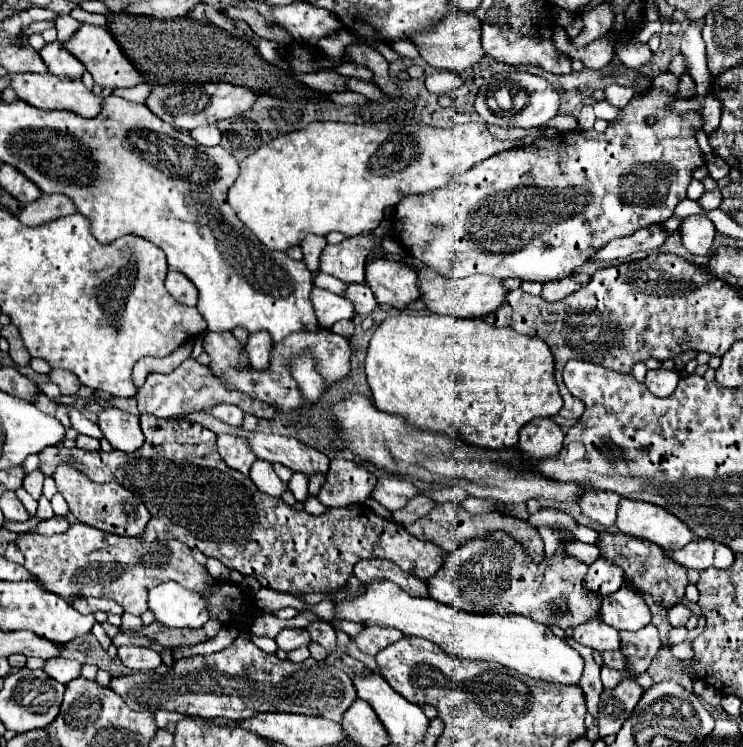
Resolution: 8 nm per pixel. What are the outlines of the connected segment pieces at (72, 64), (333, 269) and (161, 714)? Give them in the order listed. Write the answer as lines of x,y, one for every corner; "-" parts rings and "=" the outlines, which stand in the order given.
59,41
45,43
43,49
39,51
39,55
47,63
49,73
53,73
57,77
81,77
85,73
83,63
79,59
75,59
75,55
71,55
=
359,235
359,237
349,237
337,245
327,245
321,255
321,271
329,273
345,283
365,283
365,265
369,253
375,249
375,235
=
157,711
155,713
155,723
157,723
157,727
161,729
161,727
165,727
169,721
179,721
181,717
187,717
187,715
181,715
181,713
167,713
167,711

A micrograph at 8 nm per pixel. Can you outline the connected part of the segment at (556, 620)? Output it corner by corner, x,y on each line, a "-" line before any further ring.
561,531
561,547
553,557
553,565
529,561
529,557
523,555
521,545
503,533
467,541
445,559
443,567
431,579
427,579
429,597
471,613
519,613
533,617
543,625
573,629
599,615
601,595
589,593
581,585
587,565
565,555
563,549
569,541
571,537

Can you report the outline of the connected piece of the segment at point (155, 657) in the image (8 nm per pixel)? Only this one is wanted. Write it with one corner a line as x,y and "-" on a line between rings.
119,647
119,659
129,669
157,669
161,665
161,655
147,647

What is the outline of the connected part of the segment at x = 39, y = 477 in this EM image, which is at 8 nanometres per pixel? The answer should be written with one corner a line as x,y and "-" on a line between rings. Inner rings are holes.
40,469
30,473
23,479
22,487
36,500
42,496
44,475

